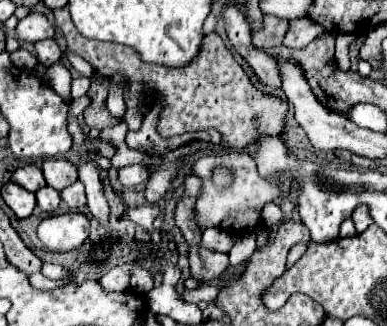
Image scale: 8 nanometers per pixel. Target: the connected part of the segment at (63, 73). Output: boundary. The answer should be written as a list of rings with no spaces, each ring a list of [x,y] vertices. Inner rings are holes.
[[[54,63],[52,67],[48,67],[48,71],[44,75],[44,81],[64,99],[66,105],[72,103],[72,95],[70,95],[72,77],[70,77],[70,71],[62,63]]]

